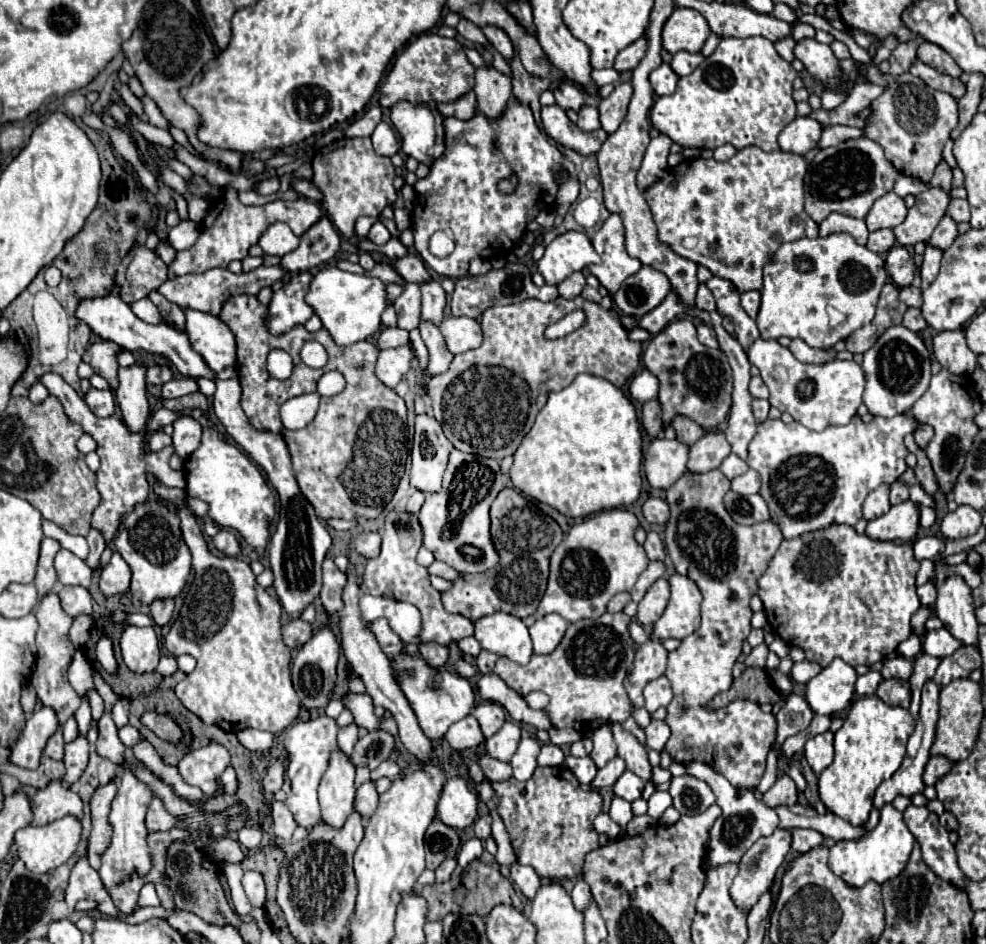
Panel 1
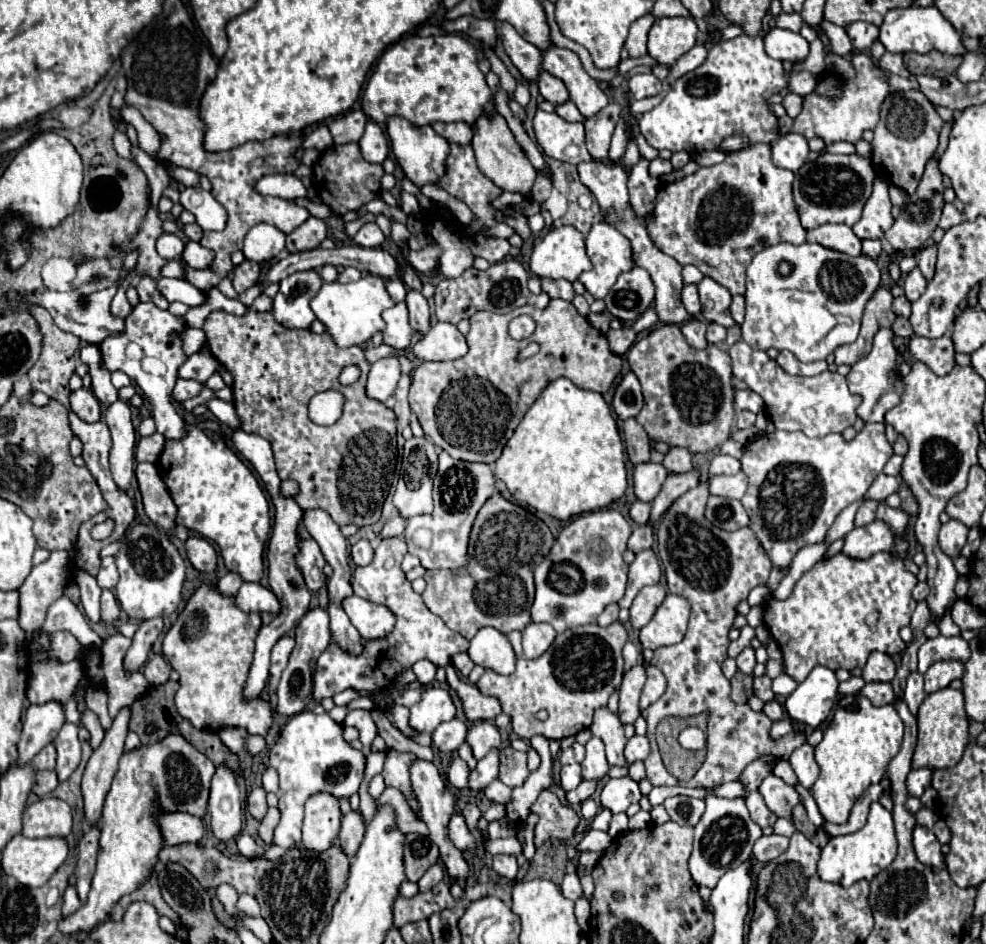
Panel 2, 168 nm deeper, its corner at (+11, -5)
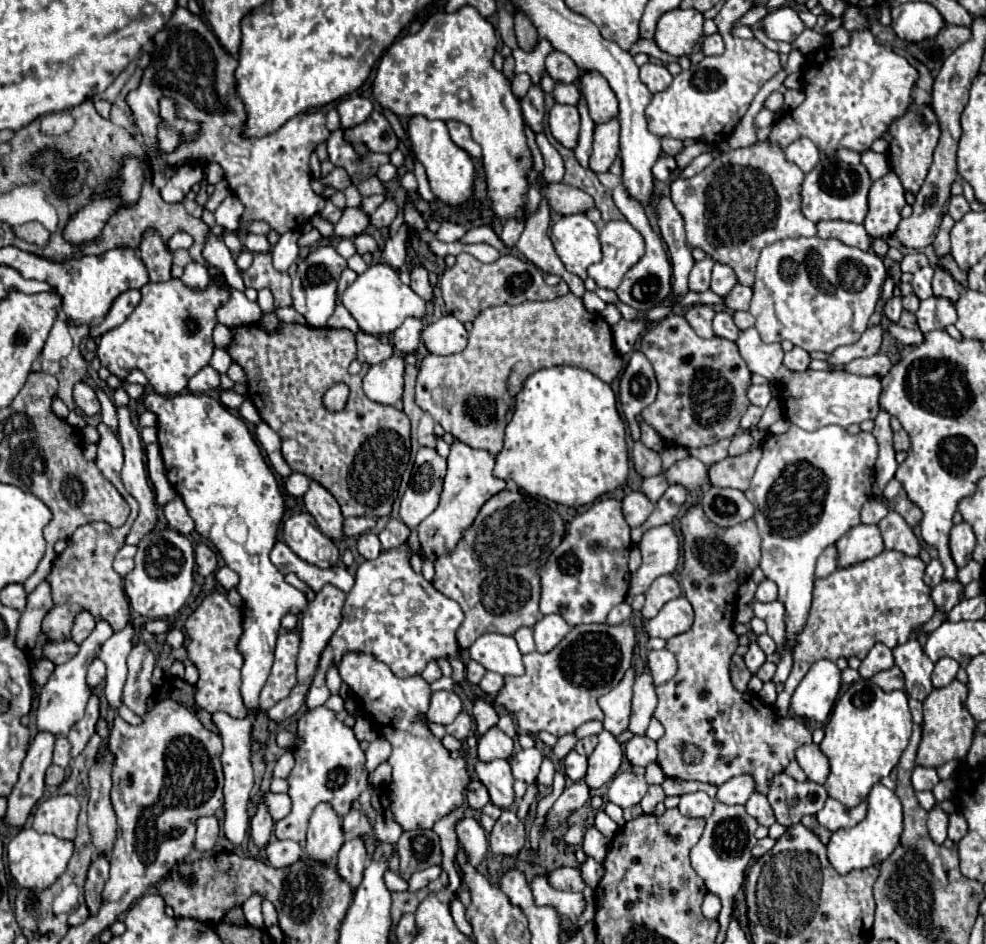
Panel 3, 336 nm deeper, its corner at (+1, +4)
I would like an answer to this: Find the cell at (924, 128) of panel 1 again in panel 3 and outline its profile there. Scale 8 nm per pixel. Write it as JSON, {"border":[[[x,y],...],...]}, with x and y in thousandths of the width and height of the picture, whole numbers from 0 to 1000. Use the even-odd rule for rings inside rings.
{"border":[[[925,108],[921,119],[903,133],[903,142],[905,142],[905,150],[903,150],[903,159],[901,159],[903,178],[915,191],[915,197],[919,203],[931,206],[931,201],[937,195],[937,189],[941,184],[941,178],[945,174],[945,163],[947,163],[947,157],[953,146],[953,133],[951,133],[949,121],[943,112],[931,112]]]}

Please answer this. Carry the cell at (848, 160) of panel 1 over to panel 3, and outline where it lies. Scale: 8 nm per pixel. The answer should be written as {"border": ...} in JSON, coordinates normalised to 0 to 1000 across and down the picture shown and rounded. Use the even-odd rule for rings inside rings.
{"border":[[[834,167],[824,182],[817,184],[813,195],[813,225],[819,233],[858,233],[874,237],[880,225],[882,186],[874,174],[862,176],[850,167]]]}

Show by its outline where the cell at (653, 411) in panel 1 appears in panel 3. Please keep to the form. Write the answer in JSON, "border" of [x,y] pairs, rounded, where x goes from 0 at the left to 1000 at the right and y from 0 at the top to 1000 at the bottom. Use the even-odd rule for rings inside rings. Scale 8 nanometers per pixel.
{"border":[[[645,468],[645,470],[643,470],[641,487],[643,487],[643,498],[645,498],[651,506],[659,506],[659,504],[671,502],[671,487],[669,487],[667,479],[655,475],[651,468]]]}

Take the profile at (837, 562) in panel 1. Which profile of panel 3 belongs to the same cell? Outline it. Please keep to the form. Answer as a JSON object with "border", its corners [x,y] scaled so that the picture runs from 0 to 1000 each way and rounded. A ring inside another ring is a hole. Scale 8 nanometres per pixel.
{"border":[[[897,583],[888,591],[850,602],[840,612],[828,614],[819,659],[809,674],[803,712],[795,722],[795,731],[789,735],[785,746],[787,754],[799,758],[803,733],[826,701],[834,697],[848,701],[852,695],[870,695],[874,699],[888,680],[907,686],[917,682],[927,667],[939,661],[947,653],[949,642],[943,633],[943,623],[935,614],[937,602],[939,597],[933,591]]]}

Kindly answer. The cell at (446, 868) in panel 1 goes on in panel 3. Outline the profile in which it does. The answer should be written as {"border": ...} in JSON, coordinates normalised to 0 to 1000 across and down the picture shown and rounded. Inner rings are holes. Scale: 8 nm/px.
{"border":[[[438,917],[438,919],[432,919],[432,922],[418,926],[418,930],[414,932],[414,945],[422,945],[422,943],[434,939],[434,934],[442,932],[446,928],[446,924],[448,924],[446,917]]]}

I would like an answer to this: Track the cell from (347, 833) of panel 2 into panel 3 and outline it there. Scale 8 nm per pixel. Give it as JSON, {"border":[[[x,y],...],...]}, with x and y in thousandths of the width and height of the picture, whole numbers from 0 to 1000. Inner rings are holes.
{"border":[[[359,888],[355,892],[349,892],[349,896],[343,905],[341,924],[345,926],[345,930],[349,930],[349,934],[353,934],[353,939],[357,943],[361,943],[361,939],[365,939],[369,917],[371,917],[371,898],[369,898],[367,890]]]}

